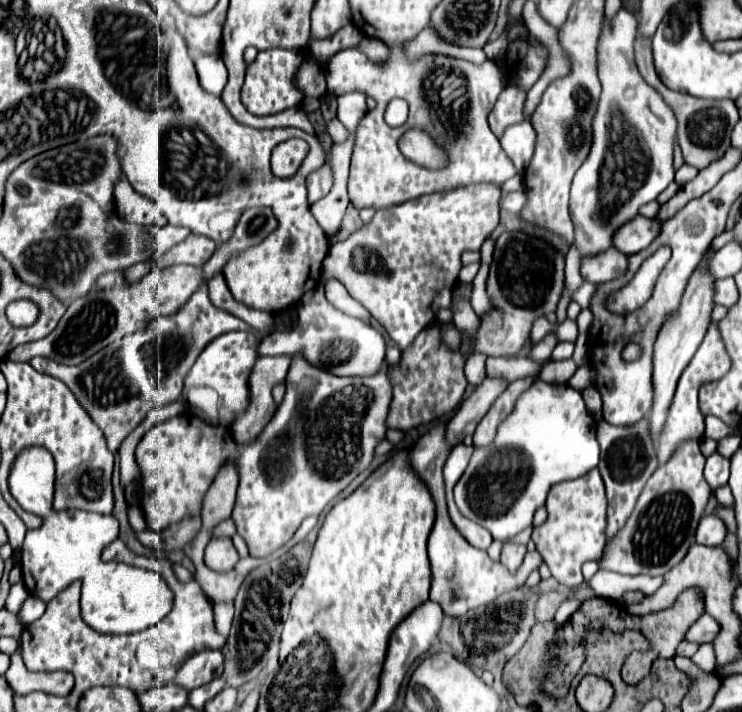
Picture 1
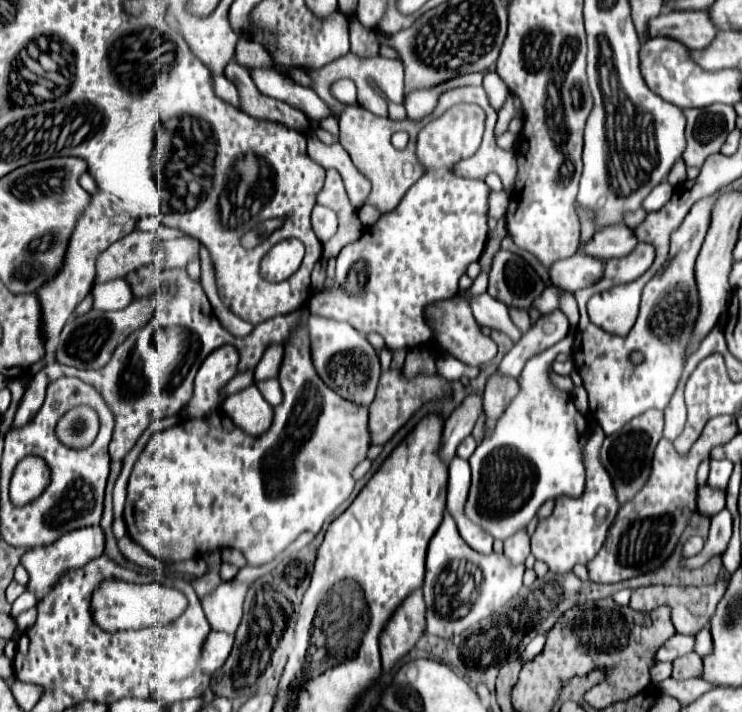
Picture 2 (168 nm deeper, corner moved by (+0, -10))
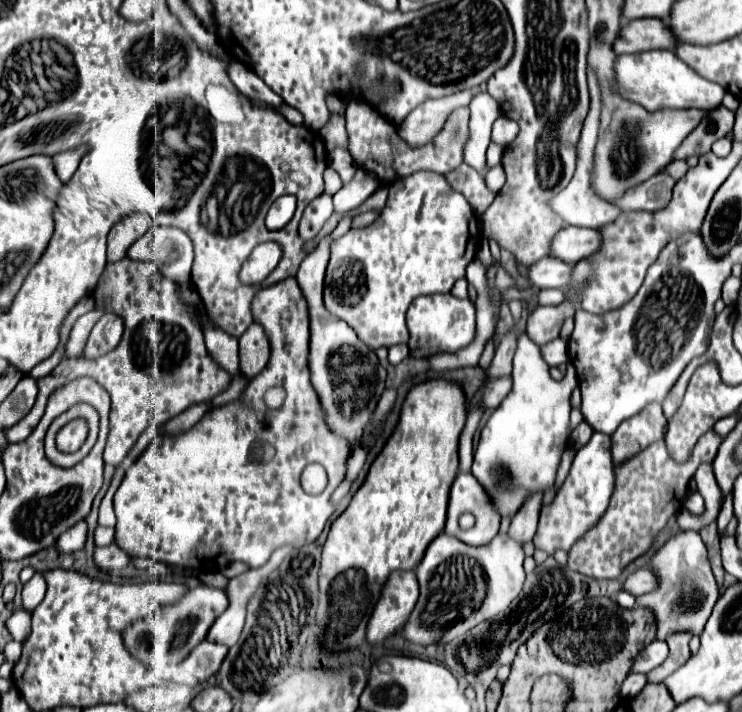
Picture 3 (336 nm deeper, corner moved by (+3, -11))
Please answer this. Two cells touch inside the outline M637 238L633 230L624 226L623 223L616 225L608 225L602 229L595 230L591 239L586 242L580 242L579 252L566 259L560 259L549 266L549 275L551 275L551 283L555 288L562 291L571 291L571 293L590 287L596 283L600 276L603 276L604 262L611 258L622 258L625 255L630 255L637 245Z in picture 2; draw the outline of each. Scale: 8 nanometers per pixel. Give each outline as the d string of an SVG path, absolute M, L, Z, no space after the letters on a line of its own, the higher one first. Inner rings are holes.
M619 223L595 230L591 239L580 242L579 252L605 262L607 259L630 255L637 242L633 230Z
M578 252L552 263L549 275L555 288L573 293L596 283L603 276L603 270L604 261Z

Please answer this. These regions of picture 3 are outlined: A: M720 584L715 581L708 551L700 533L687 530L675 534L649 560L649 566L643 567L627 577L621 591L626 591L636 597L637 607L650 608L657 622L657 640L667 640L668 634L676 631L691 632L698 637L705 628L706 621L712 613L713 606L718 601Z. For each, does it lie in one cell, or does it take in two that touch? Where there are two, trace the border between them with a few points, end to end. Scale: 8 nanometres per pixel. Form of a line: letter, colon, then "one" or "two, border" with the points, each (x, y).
A: two, border (649, 565), (658, 581), (656, 587), (636, 597)

